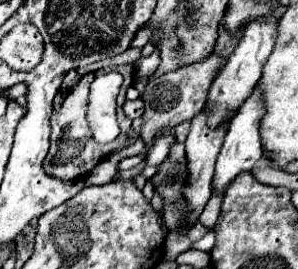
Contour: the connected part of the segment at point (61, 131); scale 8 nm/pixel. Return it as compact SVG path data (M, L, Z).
M121 65L121 67L113 67L115 71L119 71L125 81L121 85L121 93L117 97L117 121L121 125L121 135L113 141L113 143L107 143L107 145L101 145L93 139L91 135L91 129L89 129L89 121L87 121L87 103L89 103L89 85L93 83L93 79L101 73L87 73L85 77L81 77L81 81L67 93L63 105L59 111L53 113L53 119L51 119L51 127L53 127L53 143L51 143L51 151L49 155L45 157L43 161L43 169L47 175L51 177L57 177L57 179L63 179L63 181L75 181L75 179L81 179L85 177L97 163L101 163L107 155L111 155L111 151L117 151L117 149L123 149L129 145L129 131L131 131L131 119L121 113L121 105L125 101L125 91L133 85L133 65Z

